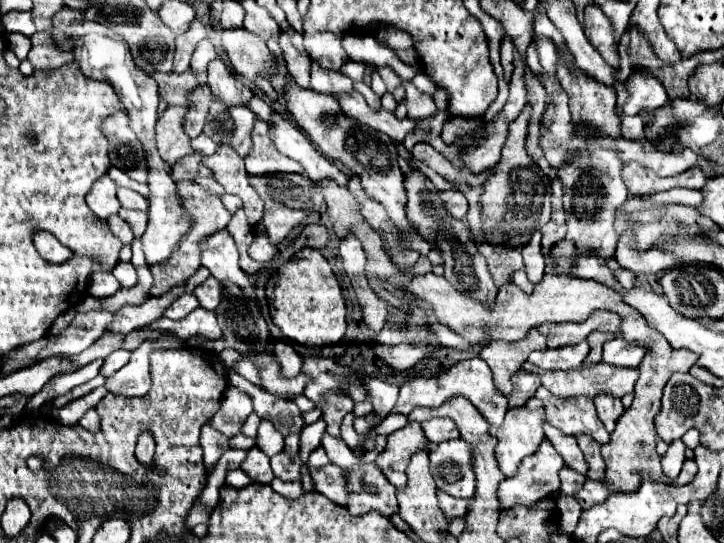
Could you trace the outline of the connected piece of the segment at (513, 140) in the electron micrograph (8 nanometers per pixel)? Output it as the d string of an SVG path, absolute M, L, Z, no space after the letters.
M526 104L516 122L512 122L502 158L496 164L496 174L484 182L482 194L482 230L484 238L494 244L510 244L522 246L530 240L530 236L540 230L550 220L550 178L536 166L536 162L526 152L526 136L528 136L528 122L530 122L532 106Z

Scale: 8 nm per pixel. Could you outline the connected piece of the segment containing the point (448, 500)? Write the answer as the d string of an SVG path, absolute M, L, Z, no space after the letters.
M438 492L438 502L440 502L440 508L444 510L444 514L448 514L448 518L456 518L456 516L464 516L468 512L470 500L454 498L448 492Z

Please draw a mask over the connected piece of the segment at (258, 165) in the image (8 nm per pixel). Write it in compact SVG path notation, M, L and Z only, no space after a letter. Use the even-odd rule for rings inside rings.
M256 122L256 138L252 154L248 154L246 172L250 176L266 176L278 172L302 172L302 166L296 160L280 154L270 138L270 128L266 122Z

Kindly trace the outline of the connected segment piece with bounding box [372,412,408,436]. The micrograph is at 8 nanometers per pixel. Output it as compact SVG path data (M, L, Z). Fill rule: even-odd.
M388 414L374 430L372 430L372 434L374 436L388 436L388 434L392 434L392 432L396 432L396 430L400 430L404 424L406 424L408 420L406 420L406 416L404 414Z

